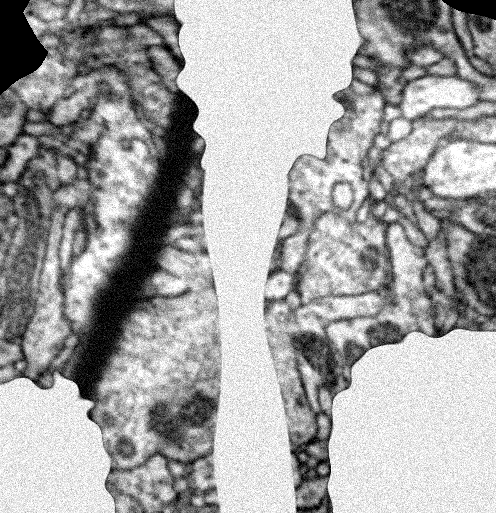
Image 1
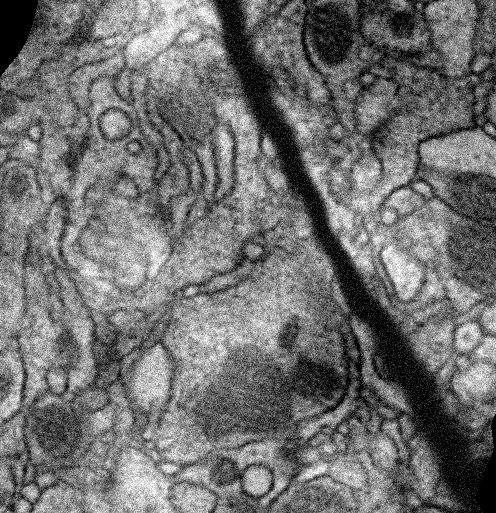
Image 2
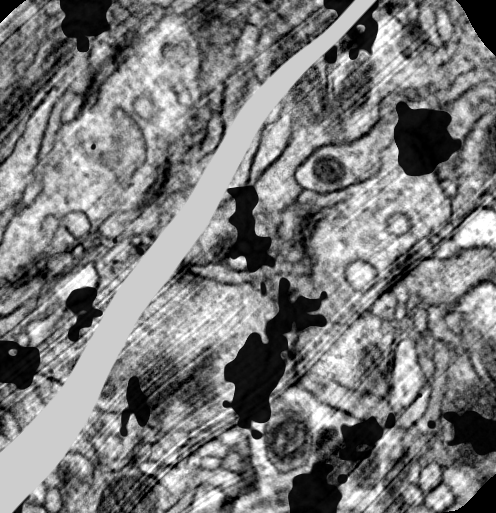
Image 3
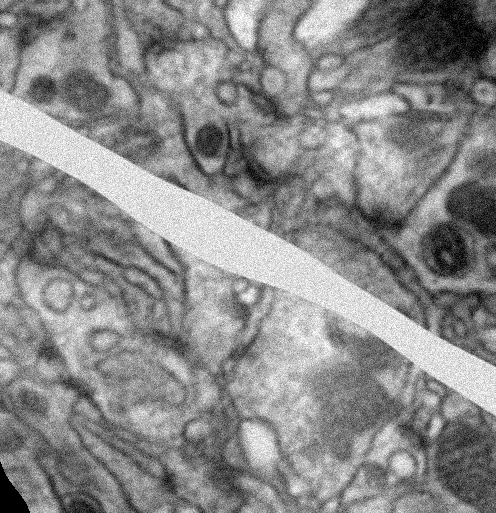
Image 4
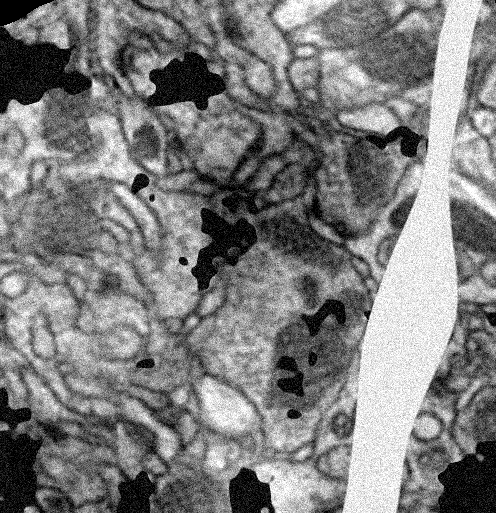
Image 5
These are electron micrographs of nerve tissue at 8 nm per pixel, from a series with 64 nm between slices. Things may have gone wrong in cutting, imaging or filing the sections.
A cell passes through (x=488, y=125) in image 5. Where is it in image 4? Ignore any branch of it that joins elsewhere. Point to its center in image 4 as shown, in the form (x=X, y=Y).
(x=483, y=91)

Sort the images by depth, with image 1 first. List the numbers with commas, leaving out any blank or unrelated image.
1, 3, 4, 2, 5

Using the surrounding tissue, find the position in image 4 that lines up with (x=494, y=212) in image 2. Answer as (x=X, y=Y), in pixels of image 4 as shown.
(x=409, y=8)

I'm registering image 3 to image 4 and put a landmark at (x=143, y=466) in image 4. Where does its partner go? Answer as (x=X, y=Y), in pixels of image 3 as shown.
(x=30, y=178)

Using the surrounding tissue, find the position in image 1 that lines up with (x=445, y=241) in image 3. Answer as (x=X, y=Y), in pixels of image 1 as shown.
(x=392, y=124)

